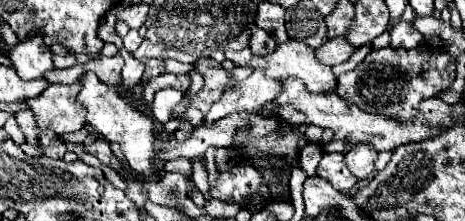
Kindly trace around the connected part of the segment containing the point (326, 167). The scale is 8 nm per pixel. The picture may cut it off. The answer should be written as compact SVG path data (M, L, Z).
M324 154L319 162L316 174L326 178L338 192L352 192L358 184L358 178L346 168L342 154Z

